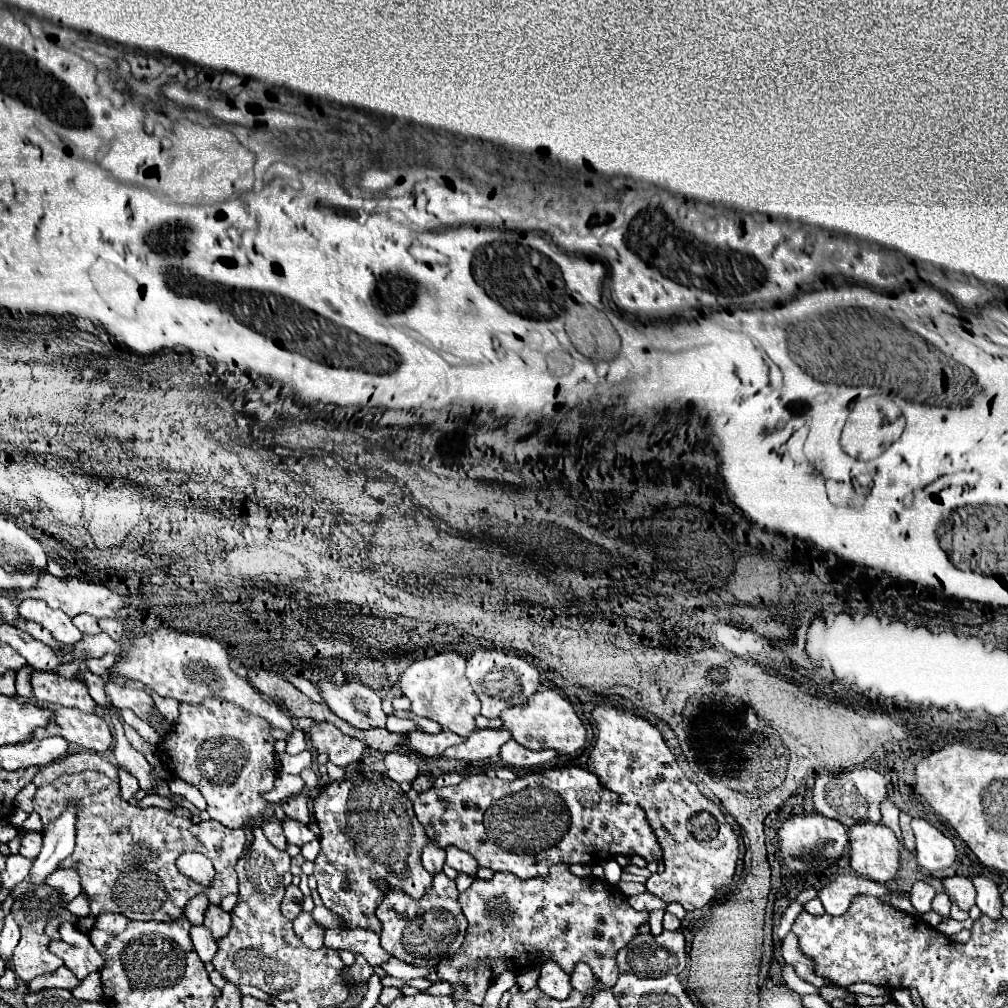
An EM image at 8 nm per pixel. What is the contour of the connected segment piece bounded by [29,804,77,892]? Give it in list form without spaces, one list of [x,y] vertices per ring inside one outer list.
[[[75,804],[67,806],[61,816],[49,824],[43,826],[43,848],[31,868],[31,886],[29,892],[41,882],[47,880],[51,872],[55,872],[61,862],[73,854],[75,848],[75,820],[77,820],[77,808]]]

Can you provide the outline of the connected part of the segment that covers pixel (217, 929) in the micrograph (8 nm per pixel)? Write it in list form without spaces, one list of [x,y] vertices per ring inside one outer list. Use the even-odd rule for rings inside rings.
[[[209,904],[205,912],[205,926],[213,932],[213,938],[219,940],[231,928],[231,914],[217,904]]]

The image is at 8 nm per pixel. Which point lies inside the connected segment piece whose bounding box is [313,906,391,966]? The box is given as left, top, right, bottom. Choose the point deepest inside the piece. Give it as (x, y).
(359, 941)

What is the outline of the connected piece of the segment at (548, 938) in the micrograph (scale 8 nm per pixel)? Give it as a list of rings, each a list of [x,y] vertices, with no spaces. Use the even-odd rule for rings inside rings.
[[[555,864],[549,868],[547,876],[537,876],[529,880],[521,880],[509,872],[495,872],[493,878],[481,880],[475,878],[471,888],[461,894],[461,906],[463,914],[469,922],[469,932],[465,938],[463,948],[457,950],[457,954],[445,964],[437,966],[437,974],[441,982],[449,982],[453,986],[453,998],[455,1000],[469,1000],[473,1004],[483,1004],[487,988],[497,980],[505,970],[521,964],[521,970],[511,972],[523,972],[523,968],[533,966],[533,962],[539,960],[553,960],[557,962],[567,974],[571,974],[577,966],[577,962],[585,962],[591,966],[593,974],[599,976],[599,980],[605,984],[607,990],[611,990],[619,978],[615,956],[625,944],[629,944],[643,924],[649,922],[649,912],[637,912],[629,906],[627,896],[619,890],[617,884],[609,884],[601,878],[579,878],[575,876],[567,864]],[[485,962],[501,962],[503,970],[481,970]]]

